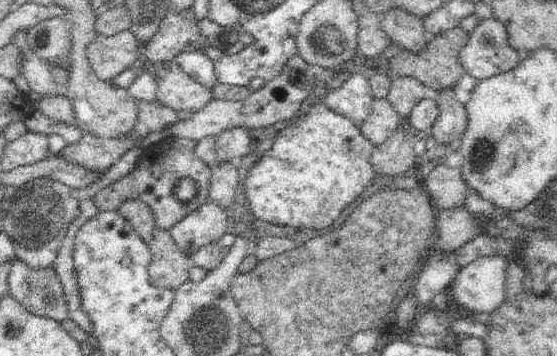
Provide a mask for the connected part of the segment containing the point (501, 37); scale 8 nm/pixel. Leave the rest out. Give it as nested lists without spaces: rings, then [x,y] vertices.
[[[494,17],[483,19],[469,37],[459,59],[466,73],[478,81],[508,72],[519,65],[519,55],[509,45],[506,27]]]

